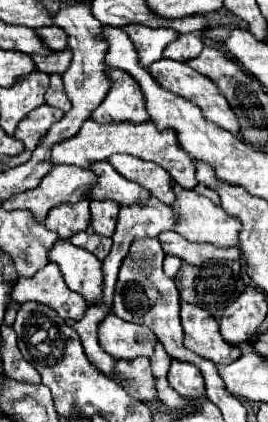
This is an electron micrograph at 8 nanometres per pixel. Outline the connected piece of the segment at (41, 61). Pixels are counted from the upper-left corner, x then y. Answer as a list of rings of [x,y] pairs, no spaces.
[[[66,48],[66,50],[62,50],[62,52],[52,54],[52,56],[38,56],[38,54],[34,54],[32,60],[34,60],[38,72],[60,74],[60,76],[62,76],[62,72],[64,72],[64,70],[68,68],[68,64],[70,64],[70,56],[72,56],[72,50]]]

